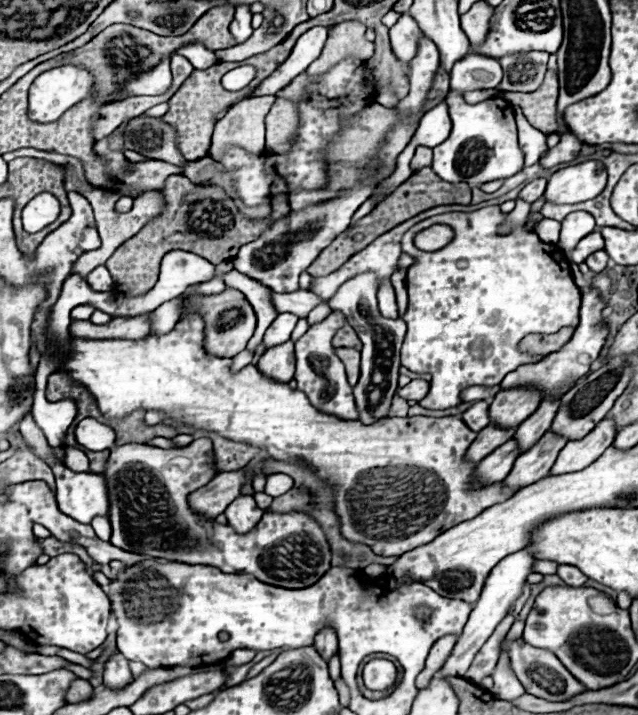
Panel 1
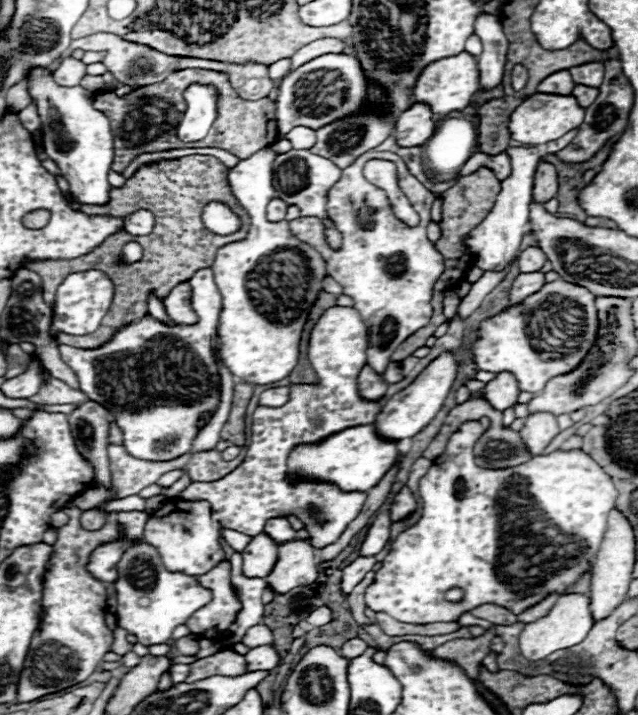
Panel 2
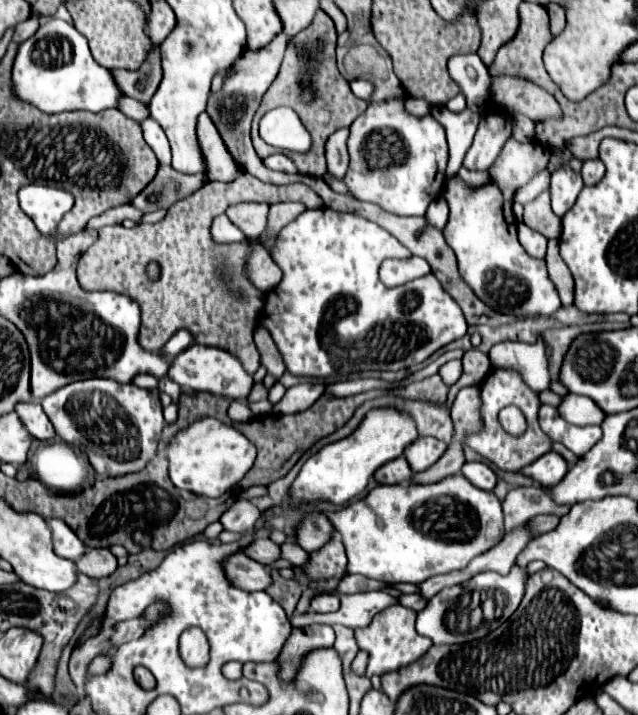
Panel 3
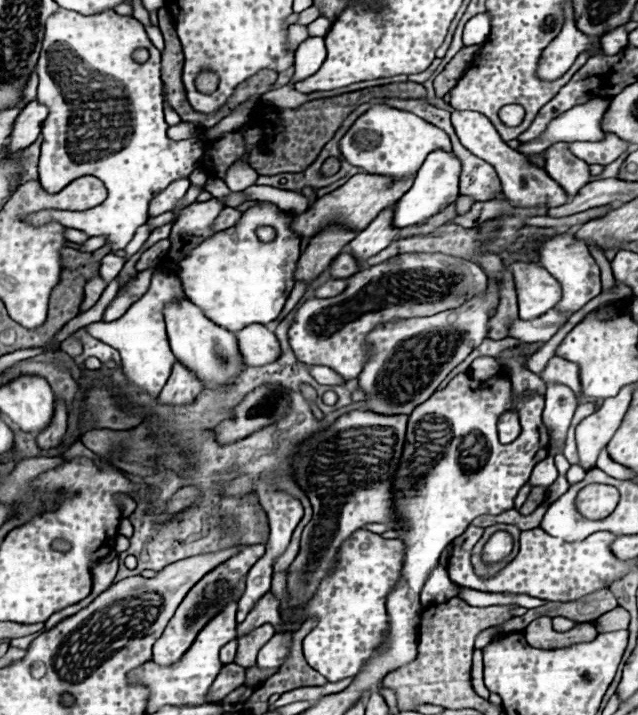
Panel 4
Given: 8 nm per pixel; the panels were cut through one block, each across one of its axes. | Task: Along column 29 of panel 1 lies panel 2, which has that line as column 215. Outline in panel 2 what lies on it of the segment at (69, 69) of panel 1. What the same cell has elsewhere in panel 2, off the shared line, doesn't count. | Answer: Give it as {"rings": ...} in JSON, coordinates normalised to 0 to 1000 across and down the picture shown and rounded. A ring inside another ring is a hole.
{"rings":[[[304,117],[288,129],[288,137],[295,154],[279,176],[279,193],[288,199],[317,196],[339,165],[339,126]]]}

